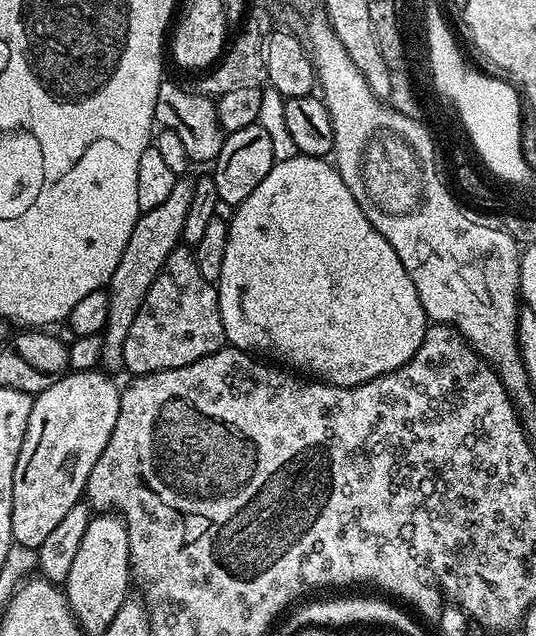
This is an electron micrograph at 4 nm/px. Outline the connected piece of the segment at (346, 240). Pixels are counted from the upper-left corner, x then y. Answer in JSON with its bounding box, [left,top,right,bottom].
[218,153,430,386]

